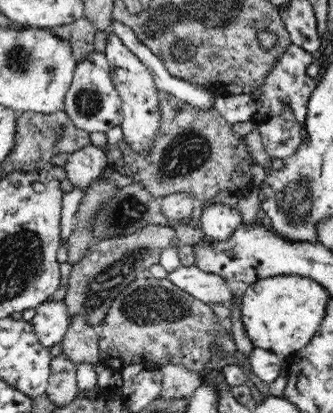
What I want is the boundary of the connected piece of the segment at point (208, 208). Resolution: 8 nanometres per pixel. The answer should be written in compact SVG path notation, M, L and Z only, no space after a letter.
M223 203L202 206L200 227L213 241L225 241L242 223L241 212Z

